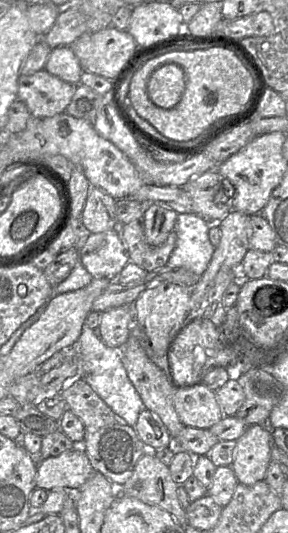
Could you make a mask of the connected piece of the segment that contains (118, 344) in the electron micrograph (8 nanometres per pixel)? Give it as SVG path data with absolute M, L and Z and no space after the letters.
M123 305L101 314L99 337L110 348L120 349L134 331L132 305Z

